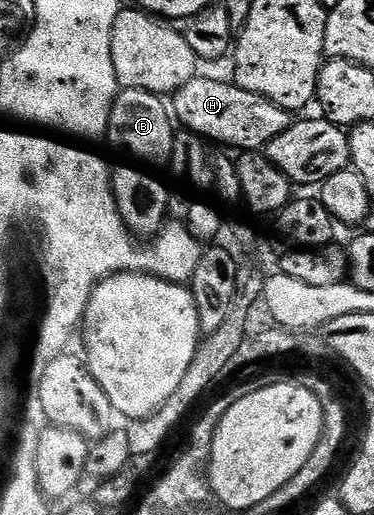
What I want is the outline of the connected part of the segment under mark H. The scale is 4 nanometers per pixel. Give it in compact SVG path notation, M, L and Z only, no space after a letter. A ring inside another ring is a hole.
M204 74L193 76L187 86L172 93L171 112L184 131L192 132L194 136L209 142L214 140L217 146L224 146L229 150L241 148L237 150L242 153L264 149L266 144L283 134L283 130L287 130L295 122L294 113L265 96L243 90L236 82L229 81L228 84L225 80L212 80Z

